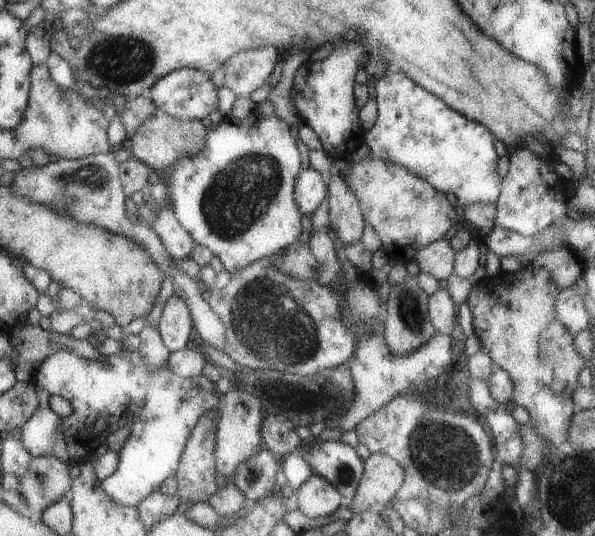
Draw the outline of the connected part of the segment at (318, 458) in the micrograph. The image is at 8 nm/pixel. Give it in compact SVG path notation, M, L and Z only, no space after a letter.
M310 436L301 440L298 454L309 463L311 475L323 477L341 496L347 500L351 498L364 465L355 447L339 441L339 438L319 439Z

